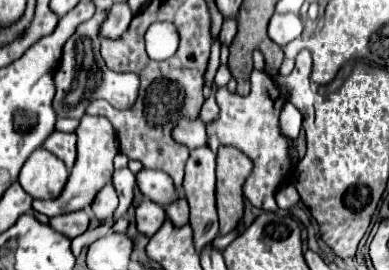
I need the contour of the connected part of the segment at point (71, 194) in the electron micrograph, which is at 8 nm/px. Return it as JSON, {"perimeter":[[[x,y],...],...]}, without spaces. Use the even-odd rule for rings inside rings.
{"perimeter":[[[84,116],[80,126],[76,128],[76,136],[78,136],[78,160],[68,176],[64,190],[54,200],[34,200],[32,204],[34,210],[46,214],[48,218],[56,214],[88,210],[90,202],[94,202],[100,188],[112,180],[112,174],[114,174],[112,160],[118,154],[118,142],[116,142],[114,128],[110,128],[110,122],[106,122],[106,118],[100,118],[100,116]]]}

